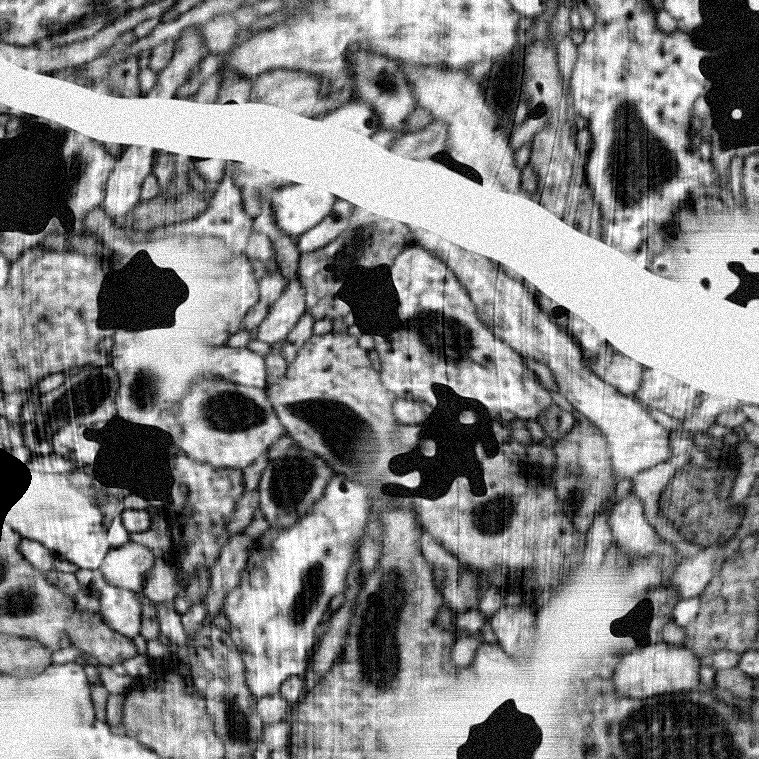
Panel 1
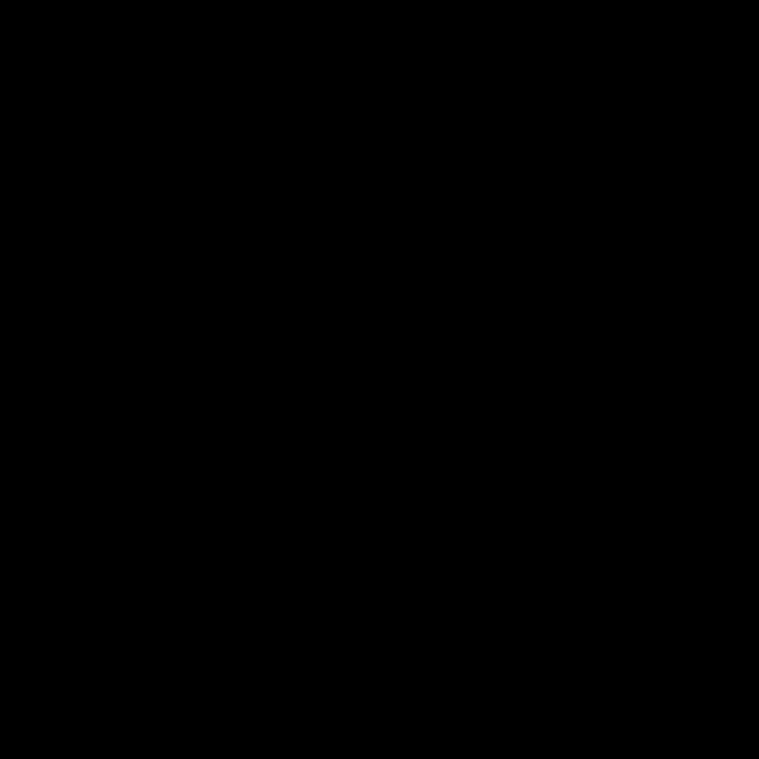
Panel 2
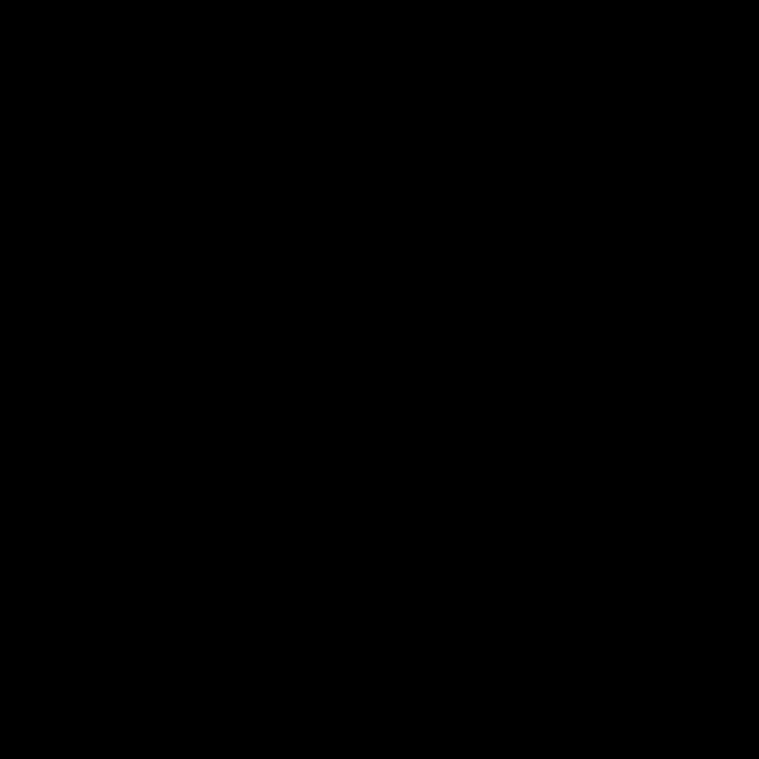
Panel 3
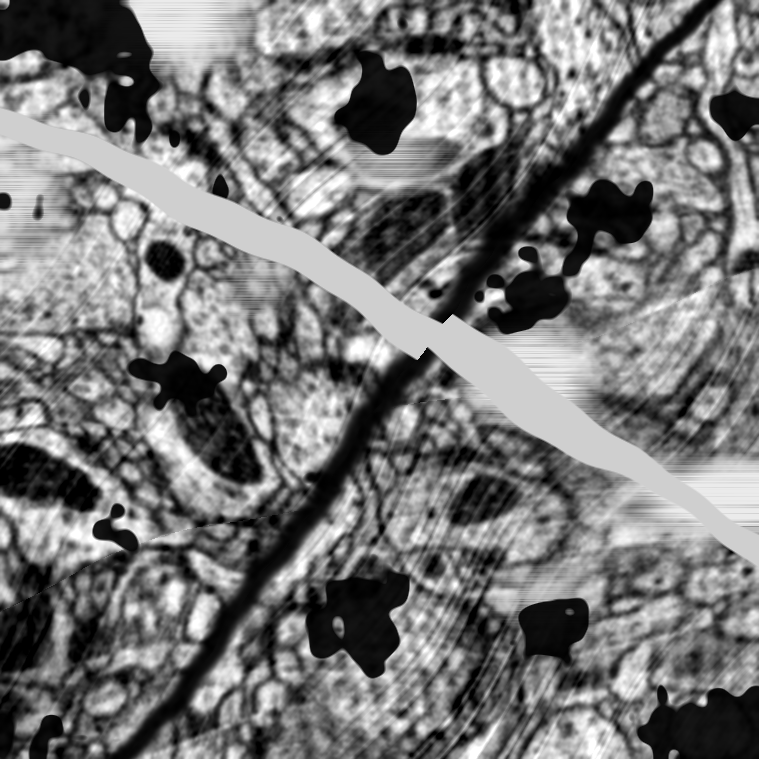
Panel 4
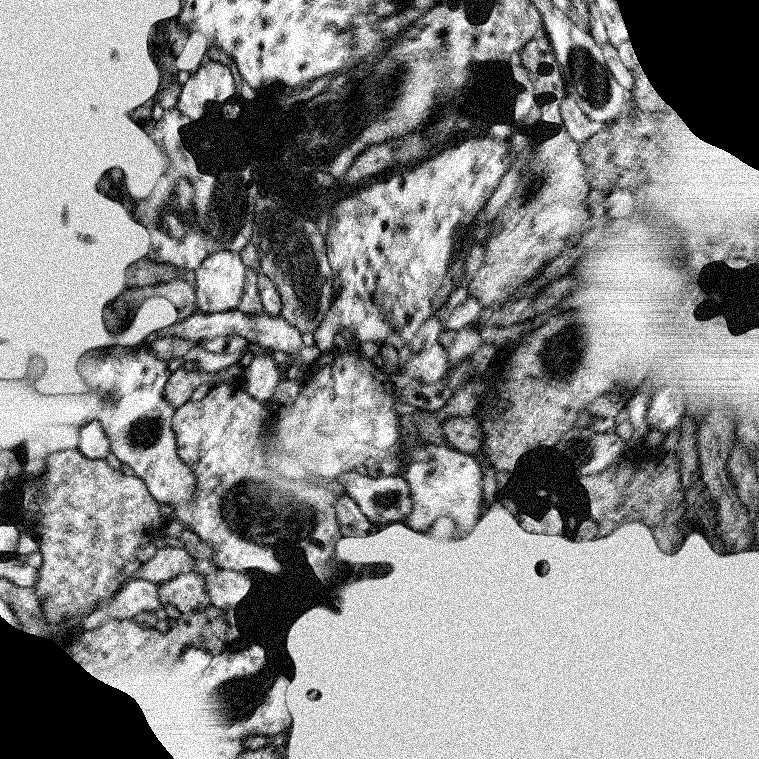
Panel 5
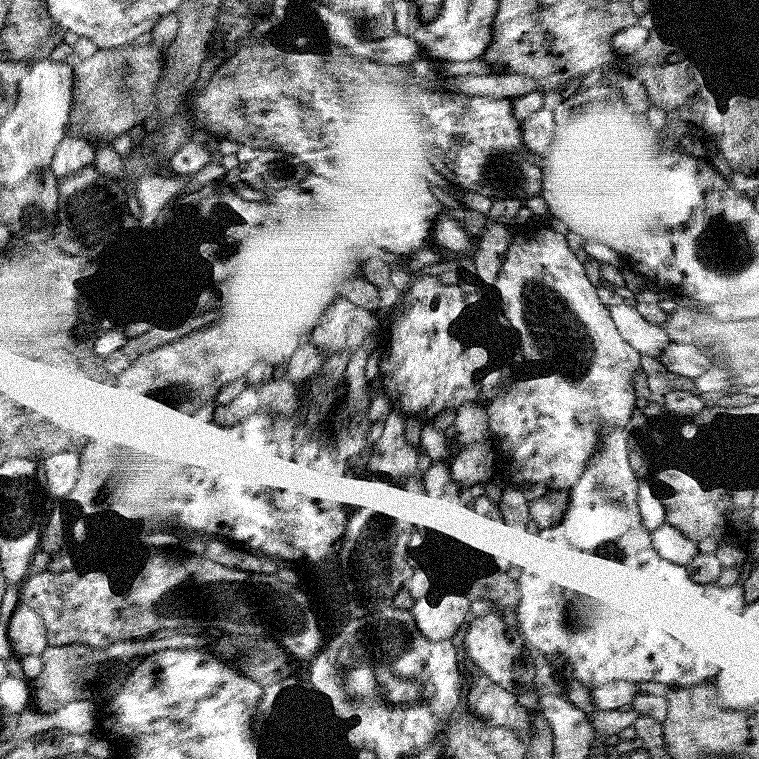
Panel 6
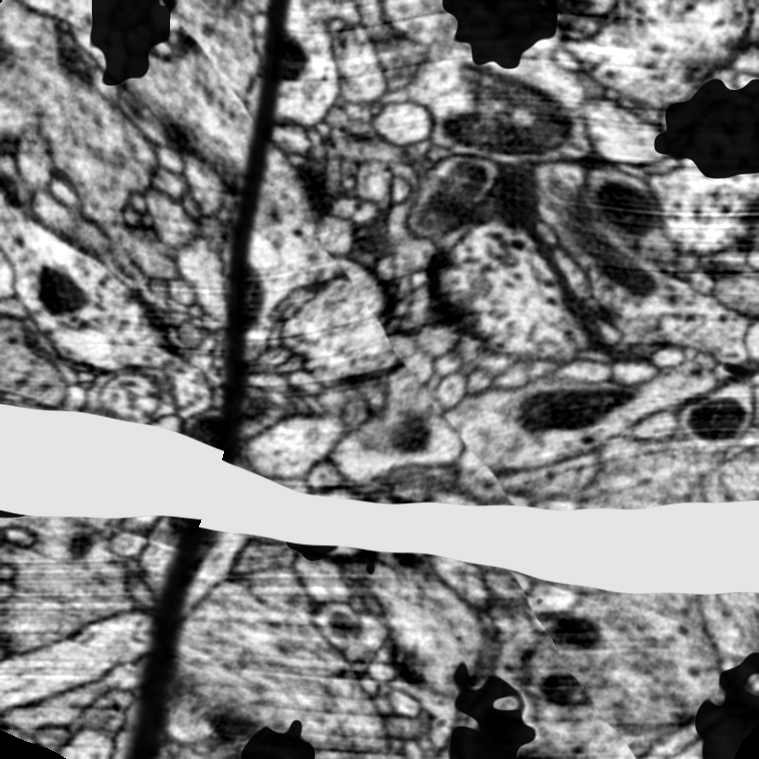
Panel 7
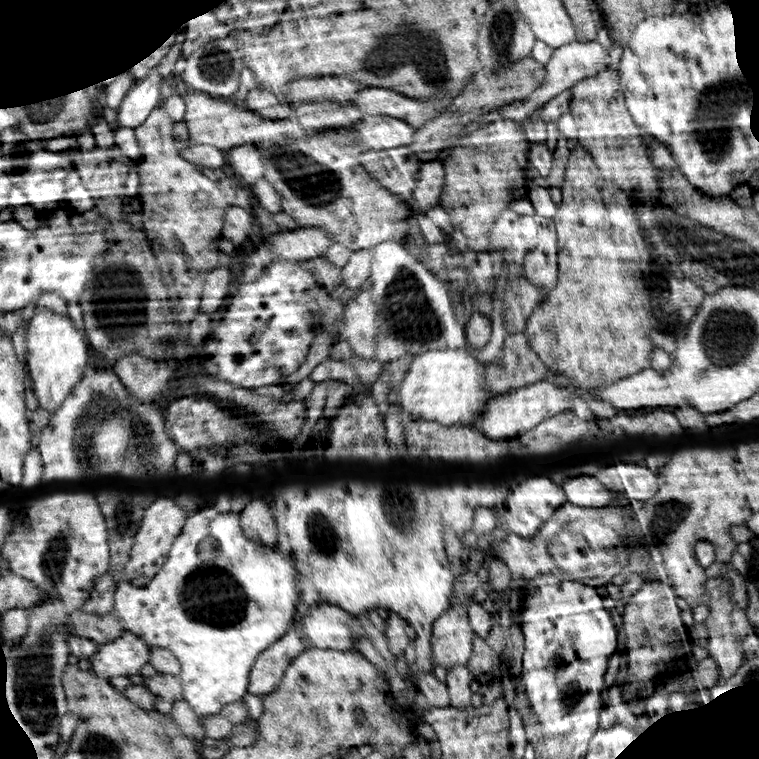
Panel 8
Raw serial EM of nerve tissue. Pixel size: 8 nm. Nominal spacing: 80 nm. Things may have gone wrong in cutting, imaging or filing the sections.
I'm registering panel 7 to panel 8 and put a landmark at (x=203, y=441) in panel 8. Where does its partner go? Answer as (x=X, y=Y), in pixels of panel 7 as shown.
(x=448, y=176)

